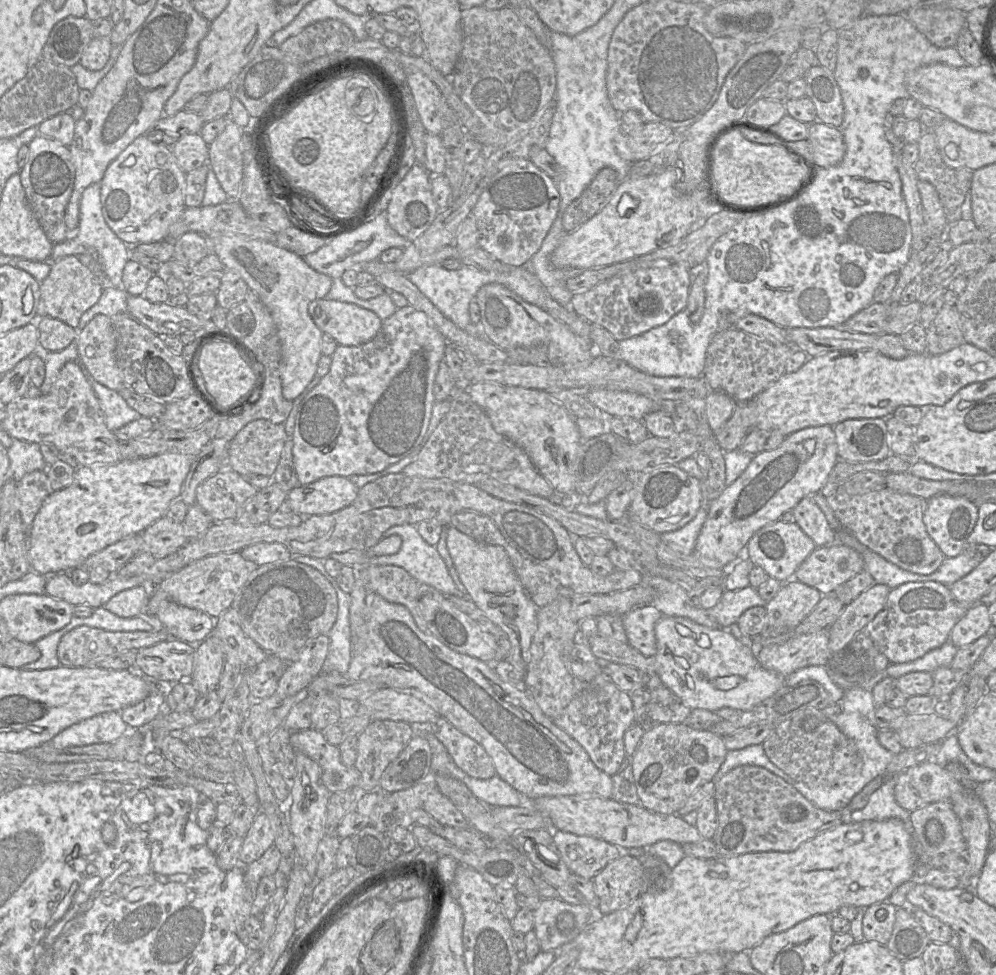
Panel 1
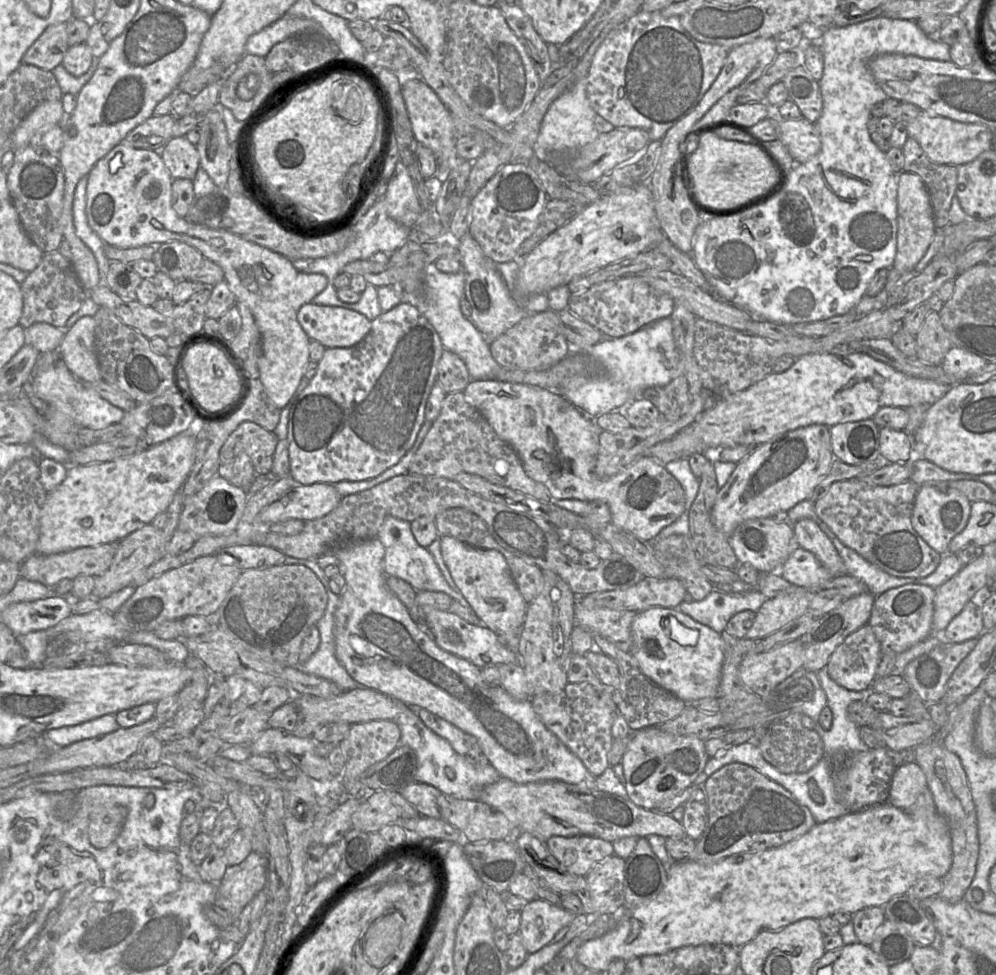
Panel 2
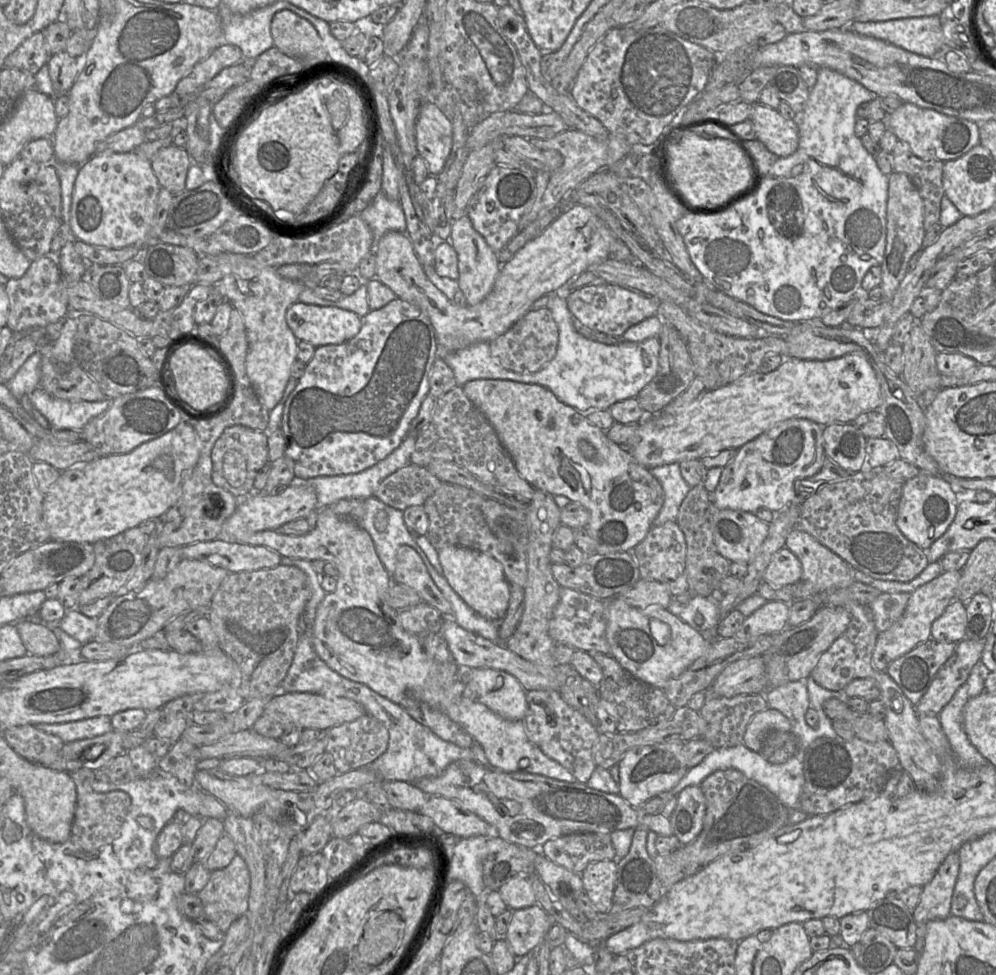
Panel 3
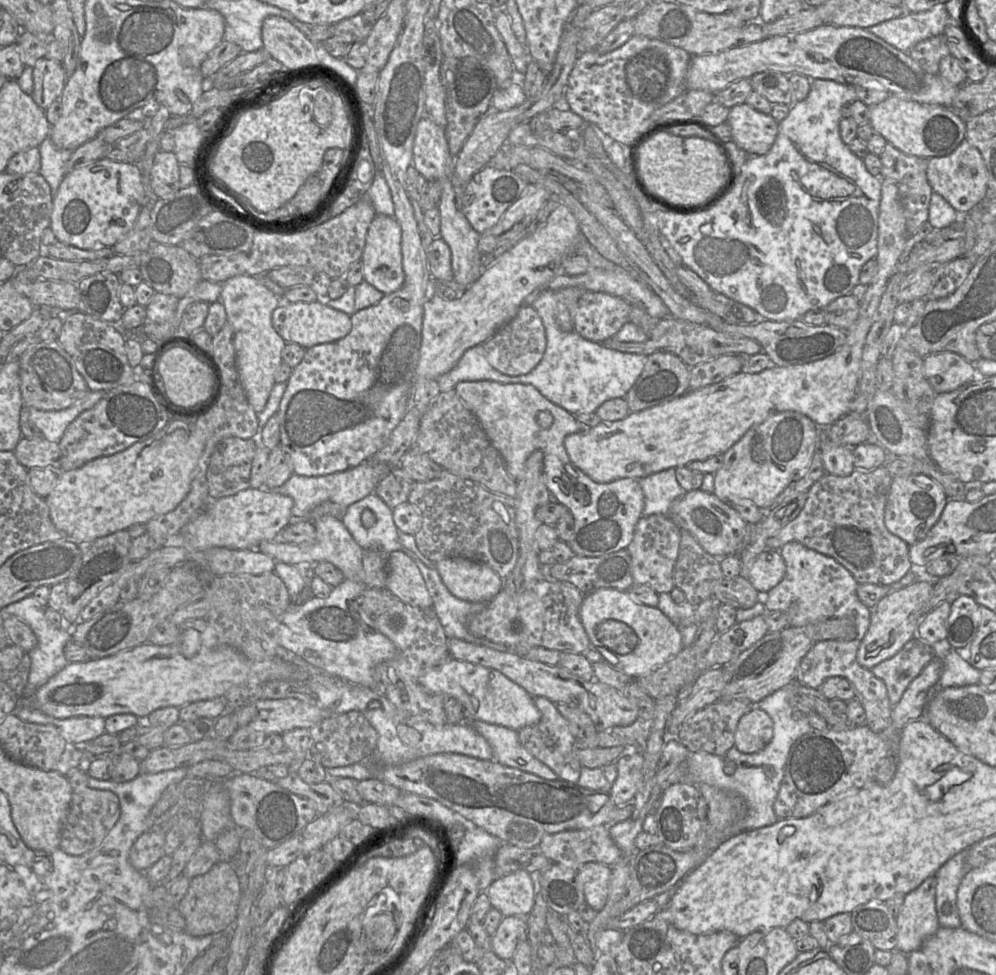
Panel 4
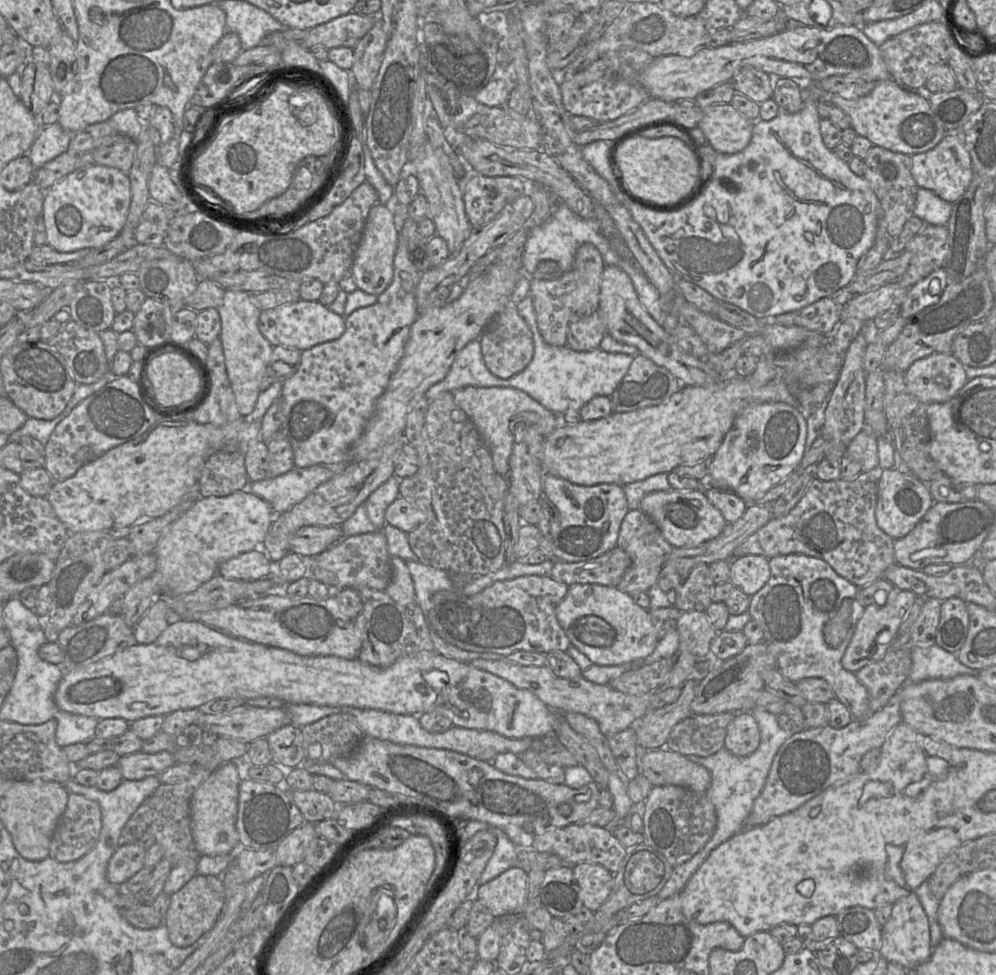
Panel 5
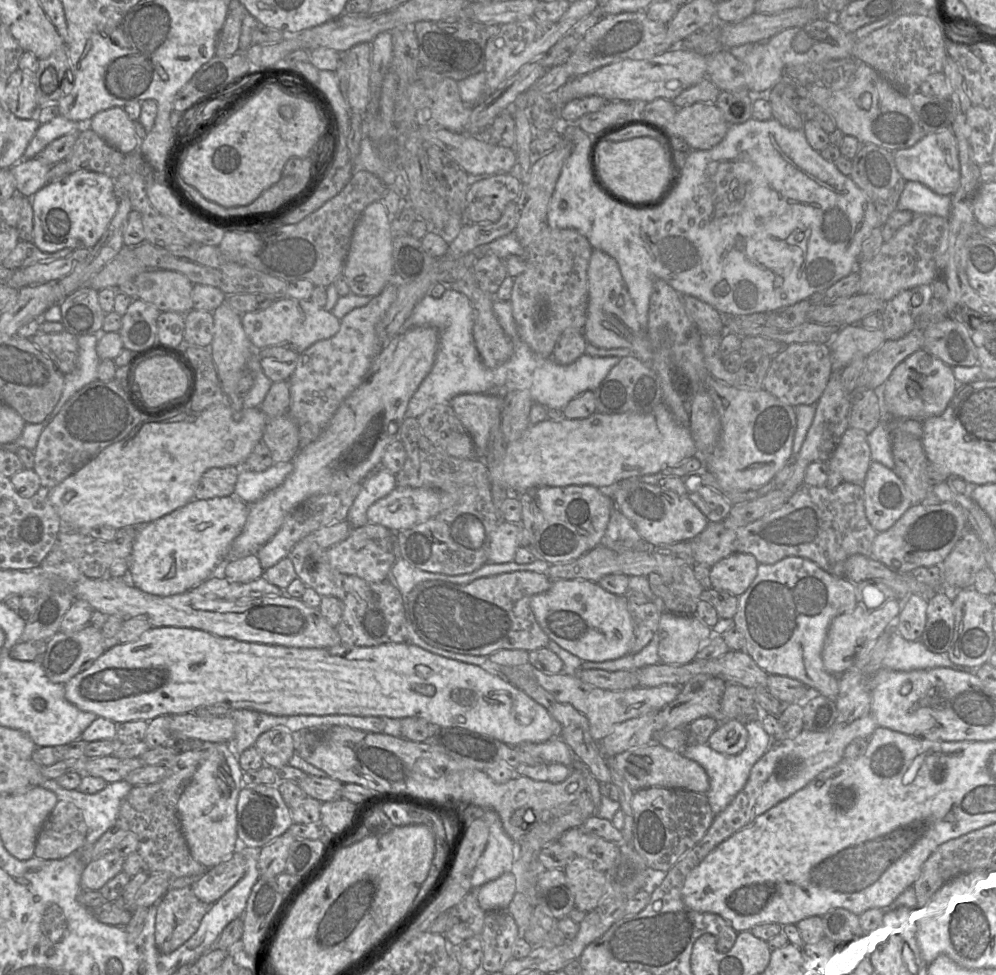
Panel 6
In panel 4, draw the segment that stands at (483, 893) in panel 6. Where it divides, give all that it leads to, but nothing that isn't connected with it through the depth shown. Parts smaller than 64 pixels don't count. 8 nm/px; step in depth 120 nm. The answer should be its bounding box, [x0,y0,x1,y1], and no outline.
[486,870,534,916]

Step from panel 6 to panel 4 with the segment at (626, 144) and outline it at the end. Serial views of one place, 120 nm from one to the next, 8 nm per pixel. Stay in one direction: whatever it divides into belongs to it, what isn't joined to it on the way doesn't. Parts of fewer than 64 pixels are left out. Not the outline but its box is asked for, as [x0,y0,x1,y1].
[631,132,734,204]

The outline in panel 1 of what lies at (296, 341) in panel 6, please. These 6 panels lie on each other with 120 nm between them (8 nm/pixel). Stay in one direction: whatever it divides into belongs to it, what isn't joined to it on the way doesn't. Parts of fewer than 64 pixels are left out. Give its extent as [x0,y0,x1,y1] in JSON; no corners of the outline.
[308,299,382,346]

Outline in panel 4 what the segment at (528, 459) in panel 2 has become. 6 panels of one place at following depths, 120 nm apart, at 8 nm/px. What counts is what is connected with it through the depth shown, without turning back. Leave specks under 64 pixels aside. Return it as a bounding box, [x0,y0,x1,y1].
[455,380,644,557]

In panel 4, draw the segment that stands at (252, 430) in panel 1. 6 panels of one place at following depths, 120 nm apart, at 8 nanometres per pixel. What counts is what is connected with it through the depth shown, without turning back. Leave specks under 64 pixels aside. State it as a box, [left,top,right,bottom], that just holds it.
[206,437,256,500]

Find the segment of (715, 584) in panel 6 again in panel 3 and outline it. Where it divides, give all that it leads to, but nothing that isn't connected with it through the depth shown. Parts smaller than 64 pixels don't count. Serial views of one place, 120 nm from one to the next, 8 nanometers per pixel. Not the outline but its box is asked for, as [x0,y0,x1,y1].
[763,547,801,587]

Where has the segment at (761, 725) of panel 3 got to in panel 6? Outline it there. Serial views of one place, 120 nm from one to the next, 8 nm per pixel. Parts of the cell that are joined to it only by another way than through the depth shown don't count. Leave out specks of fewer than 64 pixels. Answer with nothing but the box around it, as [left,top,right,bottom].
[707,719,748,754]

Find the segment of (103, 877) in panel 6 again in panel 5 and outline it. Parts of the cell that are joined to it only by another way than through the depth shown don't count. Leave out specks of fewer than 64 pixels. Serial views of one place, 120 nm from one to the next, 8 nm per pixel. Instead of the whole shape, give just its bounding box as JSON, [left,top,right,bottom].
[107,842,146,885]

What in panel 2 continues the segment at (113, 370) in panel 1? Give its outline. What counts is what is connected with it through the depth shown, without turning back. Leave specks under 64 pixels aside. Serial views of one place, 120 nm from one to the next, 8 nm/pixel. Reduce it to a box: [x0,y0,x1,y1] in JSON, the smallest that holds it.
[58,316,103,381]

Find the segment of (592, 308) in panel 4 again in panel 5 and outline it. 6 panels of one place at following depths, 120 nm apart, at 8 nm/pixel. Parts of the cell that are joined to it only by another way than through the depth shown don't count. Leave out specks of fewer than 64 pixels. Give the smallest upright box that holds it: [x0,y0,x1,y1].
[565,311,606,351]

